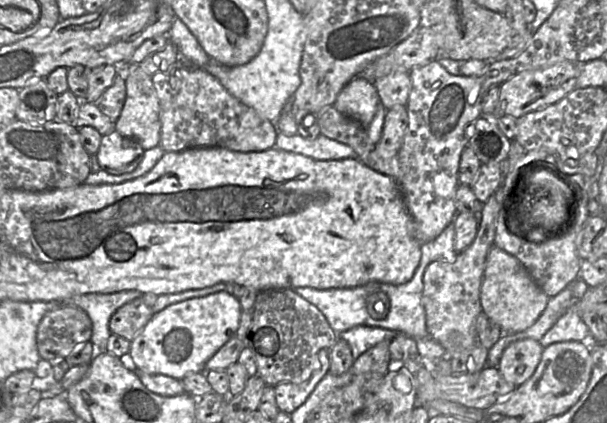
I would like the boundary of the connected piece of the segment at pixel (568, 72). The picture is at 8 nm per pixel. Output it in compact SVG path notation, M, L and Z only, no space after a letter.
M561 61L546 68L528 70L514 75L500 85L498 103L491 117L496 119L508 115L518 119L527 113L560 101L576 88L581 64Z

